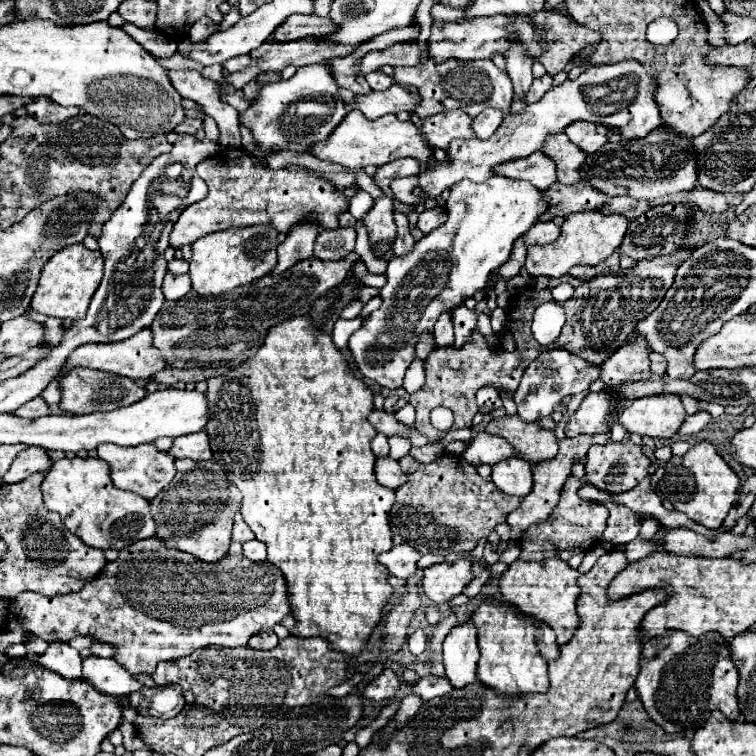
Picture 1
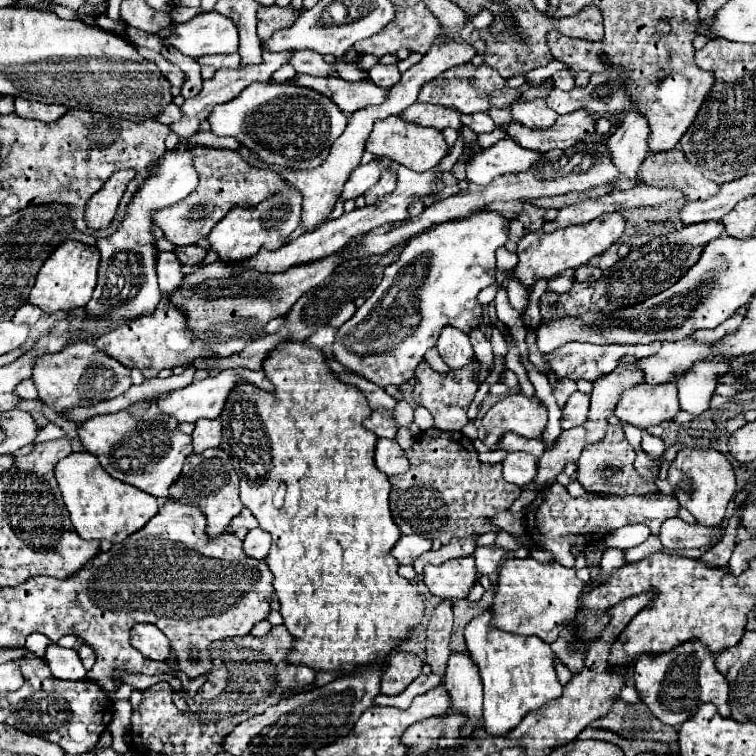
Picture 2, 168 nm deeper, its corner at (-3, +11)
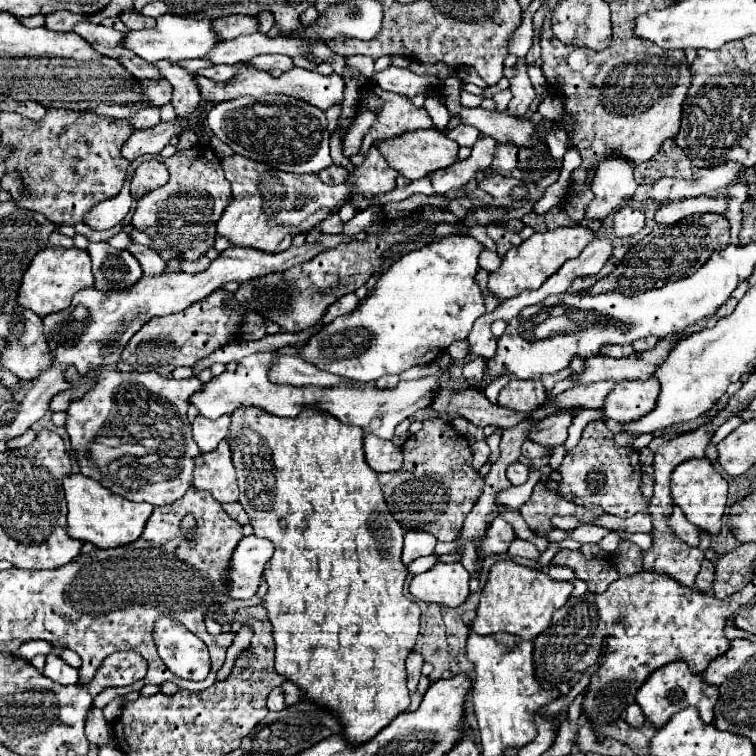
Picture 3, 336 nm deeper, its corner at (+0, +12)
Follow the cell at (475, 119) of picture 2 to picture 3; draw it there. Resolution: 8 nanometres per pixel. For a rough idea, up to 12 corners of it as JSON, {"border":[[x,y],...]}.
{"border":[[459,124],[447,132],[447,138],[459,146],[471,148],[479,138],[479,130]]}

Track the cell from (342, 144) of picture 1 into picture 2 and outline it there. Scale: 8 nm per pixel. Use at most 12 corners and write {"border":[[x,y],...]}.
{"border":[[400,115],[374,123],[372,155],[426,171],[448,151],[438,129]]}

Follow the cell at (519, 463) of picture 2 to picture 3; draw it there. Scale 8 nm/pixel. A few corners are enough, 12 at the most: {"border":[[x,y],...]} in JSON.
{"border":[[521,462],[509,464],[507,480],[525,484],[529,468]]}

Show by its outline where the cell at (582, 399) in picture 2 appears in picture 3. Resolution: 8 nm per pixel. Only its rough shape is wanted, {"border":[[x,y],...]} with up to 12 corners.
{"border":[[571,412],[533,424],[527,438],[547,446],[563,444]]}

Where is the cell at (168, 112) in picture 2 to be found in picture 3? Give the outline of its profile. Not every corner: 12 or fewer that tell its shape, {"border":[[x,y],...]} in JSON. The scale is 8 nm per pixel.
{"border":[[141,108],[127,120],[133,130],[159,124],[157,108]]}

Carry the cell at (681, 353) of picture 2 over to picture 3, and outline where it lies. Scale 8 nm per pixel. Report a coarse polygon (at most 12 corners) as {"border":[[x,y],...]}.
{"border":[[673,338],[627,358],[587,358],[575,384],[647,380],[669,356]]}

